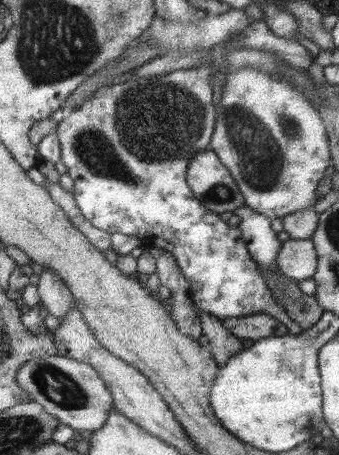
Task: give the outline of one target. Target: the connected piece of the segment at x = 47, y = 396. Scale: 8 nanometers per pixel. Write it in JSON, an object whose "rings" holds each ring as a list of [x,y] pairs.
{"rings":[[[57,353],[34,357],[28,363],[22,363],[22,367],[17,369],[16,382],[29,396],[30,402],[40,405],[60,424],[76,429],[84,435],[103,426],[110,408],[116,410],[112,404],[112,395],[96,369]]]}

